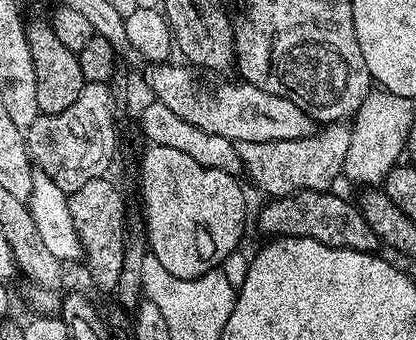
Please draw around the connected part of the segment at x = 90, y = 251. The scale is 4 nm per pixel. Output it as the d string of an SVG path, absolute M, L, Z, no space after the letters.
M94 176L67 197L69 214L73 214L73 226L83 243L85 265L91 280L99 288L114 289L121 274L121 262L125 258L125 229L127 212L123 209L123 196L113 181Z

